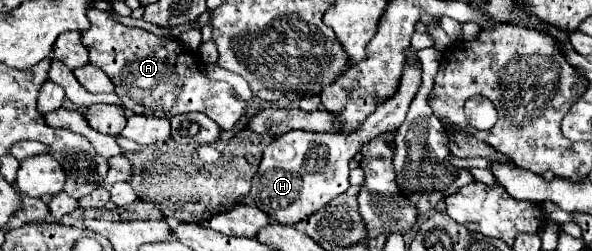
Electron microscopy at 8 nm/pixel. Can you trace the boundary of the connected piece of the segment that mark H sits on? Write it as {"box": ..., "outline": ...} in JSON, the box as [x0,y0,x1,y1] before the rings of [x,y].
{"box":[249,64,423,224],"outline":[[[405,64],[397,94],[389,102],[381,104],[377,112],[373,112],[363,122],[363,126],[349,136],[343,136],[339,132],[305,132],[305,130],[293,130],[289,134],[277,136],[263,150],[259,170],[253,176],[249,192],[253,204],[281,224],[297,224],[299,220],[307,218],[309,214],[329,204],[335,196],[343,194],[349,188],[349,160],[371,138],[383,132],[397,130],[401,126],[409,110],[409,104],[413,102],[421,86],[421,72],[423,72],[421,64]]]}

